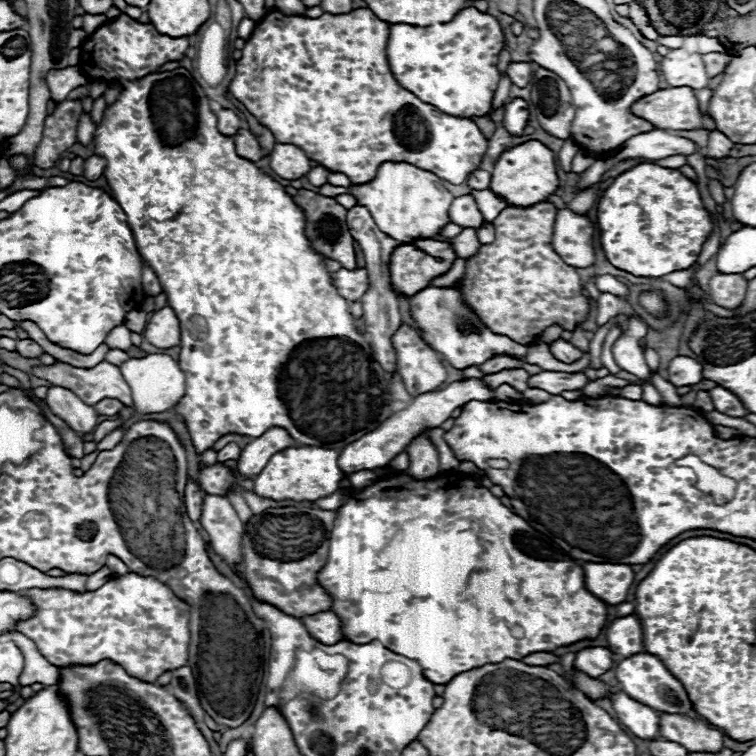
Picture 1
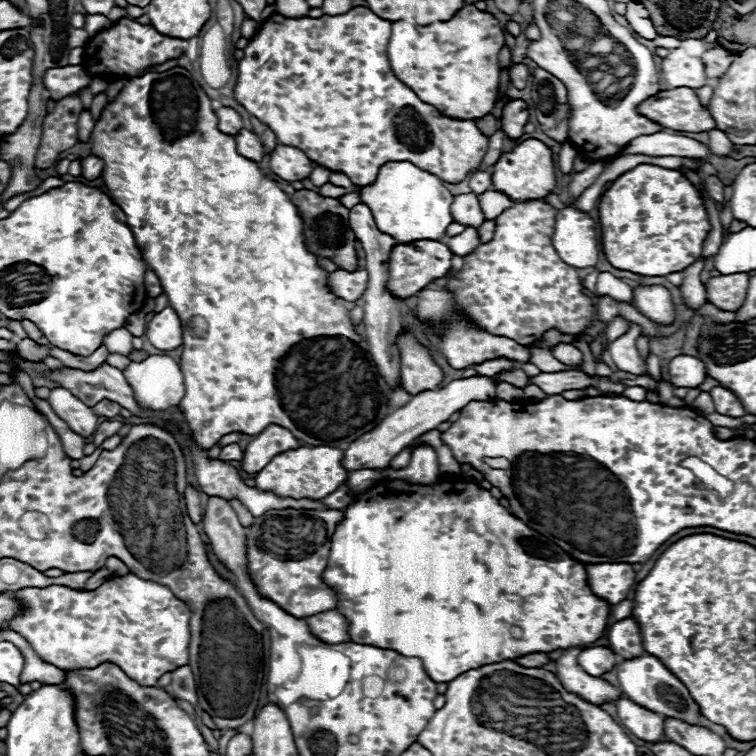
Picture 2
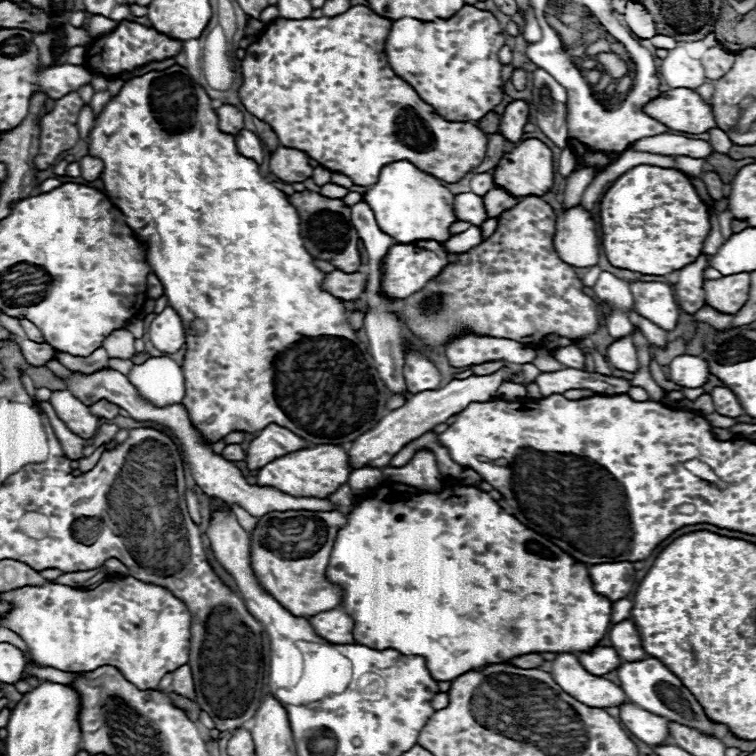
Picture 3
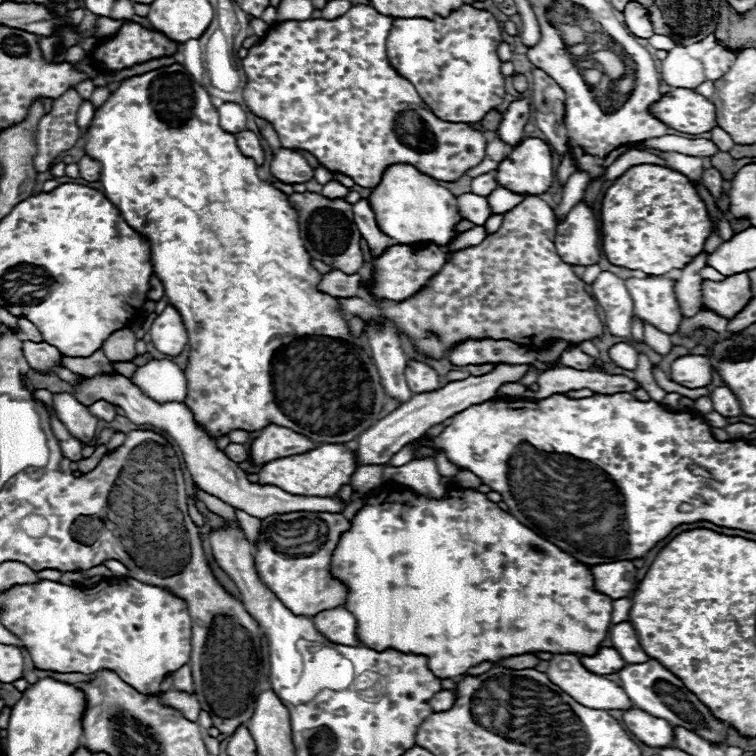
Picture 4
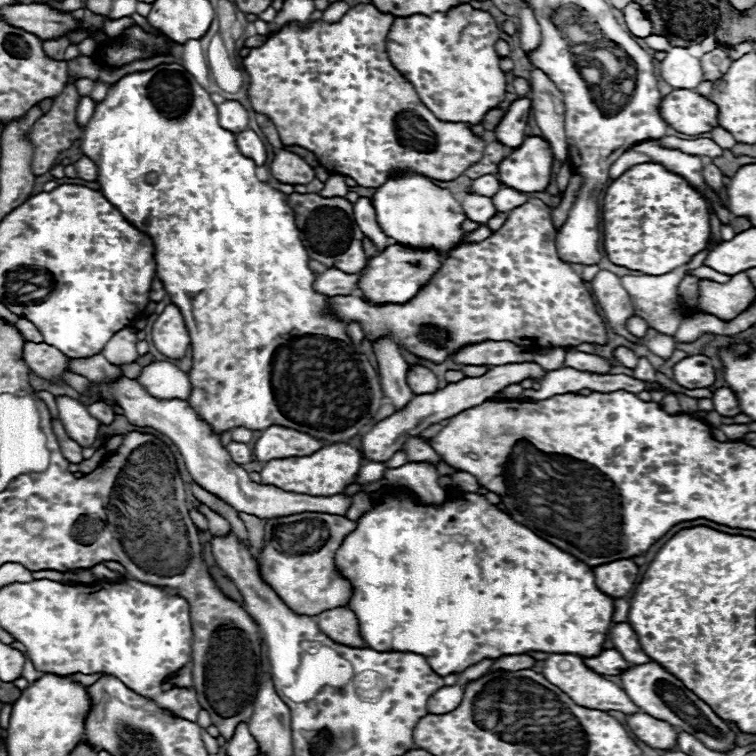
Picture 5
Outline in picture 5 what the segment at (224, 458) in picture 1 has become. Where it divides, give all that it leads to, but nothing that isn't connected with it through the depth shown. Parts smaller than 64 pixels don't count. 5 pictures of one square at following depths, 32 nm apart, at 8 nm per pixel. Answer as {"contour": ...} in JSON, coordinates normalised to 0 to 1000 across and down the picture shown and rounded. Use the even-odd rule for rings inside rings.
{"contour":[[[304,585],[304,587],[299,590],[299,595],[302,595],[302,601],[307,603],[307,608],[310,608],[312,614],[325,614],[325,611],[333,608],[333,593],[331,593],[328,587]]]}

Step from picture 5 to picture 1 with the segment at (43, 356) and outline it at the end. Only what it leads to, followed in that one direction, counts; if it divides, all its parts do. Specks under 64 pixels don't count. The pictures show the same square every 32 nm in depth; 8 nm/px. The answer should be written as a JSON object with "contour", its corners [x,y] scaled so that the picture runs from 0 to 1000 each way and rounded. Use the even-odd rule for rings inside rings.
{"contour":[[[34,447],[34,450],[24,450],[21,466],[29,468],[29,471],[34,471],[34,474],[48,474],[48,471],[53,471],[58,463],[56,463],[45,450]]]}

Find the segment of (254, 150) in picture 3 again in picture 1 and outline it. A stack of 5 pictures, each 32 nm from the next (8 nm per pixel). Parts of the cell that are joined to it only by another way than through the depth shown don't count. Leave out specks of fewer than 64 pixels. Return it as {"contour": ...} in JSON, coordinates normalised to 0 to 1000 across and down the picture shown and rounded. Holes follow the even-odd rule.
{"contour":[[[317,169],[307,183],[310,183],[310,190],[312,190],[315,206],[320,206],[325,212],[333,212],[333,214],[347,209],[347,196],[341,190],[341,183],[331,172]]]}

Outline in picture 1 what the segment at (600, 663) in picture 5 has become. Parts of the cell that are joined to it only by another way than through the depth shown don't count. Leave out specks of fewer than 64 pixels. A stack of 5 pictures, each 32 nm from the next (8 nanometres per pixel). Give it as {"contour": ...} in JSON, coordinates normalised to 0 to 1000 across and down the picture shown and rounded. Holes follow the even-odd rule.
{"contour":[[[772,857],[759,870],[759,884],[780,897],[791,897],[812,878],[810,862],[802,857]]]}

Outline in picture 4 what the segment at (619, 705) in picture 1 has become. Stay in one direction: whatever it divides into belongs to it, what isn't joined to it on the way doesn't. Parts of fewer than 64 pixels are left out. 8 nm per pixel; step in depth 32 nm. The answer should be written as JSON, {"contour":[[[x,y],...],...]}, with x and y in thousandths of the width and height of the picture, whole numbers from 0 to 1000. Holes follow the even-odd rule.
{"contour":[[[833,937],[823,942],[823,952],[828,958],[828,963],[852,984],[862,987],[862,989],[873,989],[873,987],[886,987],[889,981],[889,963],[886,955],[868,950],[847,937]]]}

